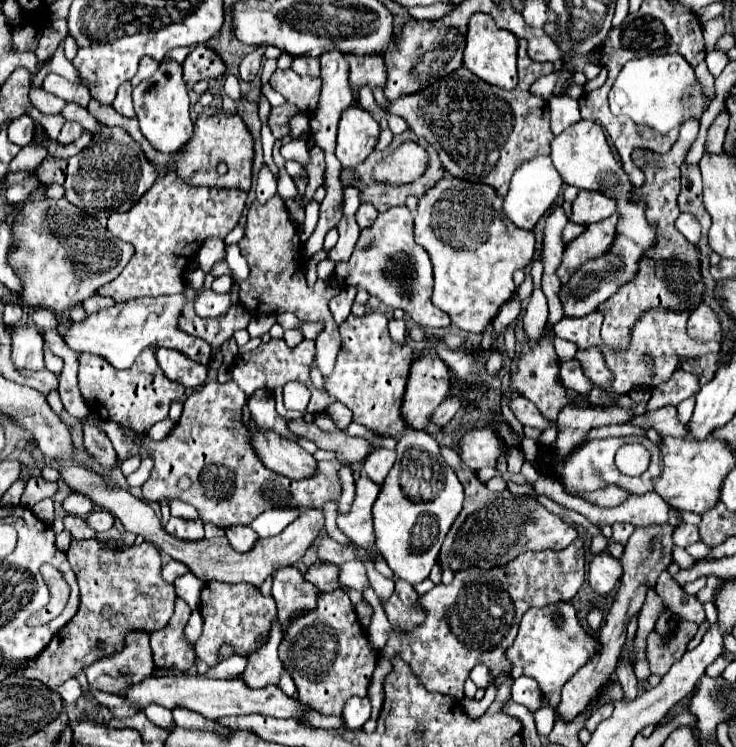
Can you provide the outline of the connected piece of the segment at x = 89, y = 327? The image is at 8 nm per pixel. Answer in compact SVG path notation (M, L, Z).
M185 293L177 295L163 295L155 299L131 299L125 303L117 303L111 309L103 309L97 315L89 315L83 323L73 323L65 333L65 343L75 349L77 353L95 353L103 359L109 359L109 363L117 369L129 369L137 355L145 351L145 347L171 347L179 349L191 359L207 365L211 361L211 345L205 339L193 337L179 329L179 317L187 303Z

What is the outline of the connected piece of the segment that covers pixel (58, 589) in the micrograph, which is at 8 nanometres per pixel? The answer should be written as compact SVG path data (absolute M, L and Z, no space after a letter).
M48 564L42 565L41 574L49 581L51 601L49 601L49 605L45 609L41 609L39 613L35 613L29 619L31 625L49 623L51 619L55 619L63 611L63 607L65 607L65 603L67 603L70 594L69 586L63 579L63 576L53 566Z

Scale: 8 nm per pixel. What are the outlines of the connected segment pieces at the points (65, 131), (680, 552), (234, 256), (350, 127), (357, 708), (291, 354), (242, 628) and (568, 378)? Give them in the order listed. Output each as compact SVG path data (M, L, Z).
M67 121L67 123L63 125L63 129L61 129L61 133L59 133L57 141L59 141L59 143L71 143L71 141L79 139L83 133L85 133L85 129L83 129L79 123Z
M675 546L672 550L673 561L676 562L681 569L689 569L694 566L695 559L690 556L684 548Z
M229 245L227 247L227 265L233 273L241 273L241 269L245 267L245 259L239 255L239 247L237 245Z
M351 105L343 111L337 133L335 155L345 167L359 165L375 149L379 139L379 123L359 105Z
M353 697L343 707L343 721L349 729L361 729L363 723L371 717L371 703L369 697Z
M271 339L267 343L261 343L255 351L251 353L245 353L241 355L239 359L239 367L231 369L233 373L233 381L245 391L245 395L251 395L255 389L261 389L261 387L267 387L275 393L275 399L277 399L277 413L283 415L285 419L299 419L301 413L299 411L289 411L285 405L283 405L283 385L287 381L299 381L303 385L309 387L311 391L311 401L307 405L307 411L309 413L321 413L329 403L333 403L335 399L327 393L321 393L317 391L315 387L311 387L311 381L309 381L309 365L313 361L313 355L315 355L315 341L309 341L309 339L303 339L297 347L289 347L283 339Z
M207 581L205 583L203 593L201 593L201 607L199 607L199 611L203 615L203 633L201 633L201 637L199 637L199 641L195 645L195 651L199 651L199 647L201 647L201 653L197 653L197 657L201 657L209 667L217 663L217 651L219 651L219 647L223 643L233 645L237 655L253 653L257 649L255 639L259 635L265 637L265 641L267 641L269 631L271 631L271 621L275 619L275 613L277 613L277 611L273 611L273 597L261 595L259 587L255 587L251 583L237 583L237 585L233 585L233 583L221 583L221 581Z
M577 361L561 363L561 379L565 387L571 387L579 393L589 393L589 379L585 379L585 371L581 371Z

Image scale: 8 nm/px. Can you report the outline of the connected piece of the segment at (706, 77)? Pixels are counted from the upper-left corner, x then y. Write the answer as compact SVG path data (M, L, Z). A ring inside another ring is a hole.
M705 61L695 67L695 73L697 73L697 79L699 79L703 85L707 85L707 87L705 87L705 91L709 91L707 95L709 95L709 97L715 97L715 91L713 91L713 81L715 81L715 77L709 73Z

